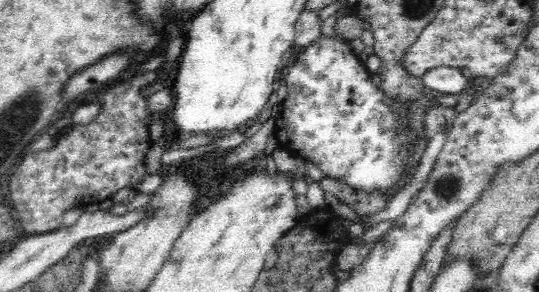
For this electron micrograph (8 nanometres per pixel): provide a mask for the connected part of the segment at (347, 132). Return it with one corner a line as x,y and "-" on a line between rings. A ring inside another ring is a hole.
317,38
312,45
309,45
301,55
298,55
292,61
291,67
287,73
284,74
285,87
284,90
288,92
281,109
274,115
274,132
272,136
272,145
287,151
291,156
301,157
307,163
315,164
322,171
322,175
327,178
335,179
337,182
343,182
349,189
354,192
392,192
393,189
406,186
404,181
409,177
409,170
415,169
417,163
412,161
412,149
415,144
420,142
420,131
414,129
412,125
408,125
410,118
410,103
400,103
394,101
394,97
389,97
380,86
375,85
371,80
372,74
365,67
365,63
359,60
349,47
349,41
339,38

